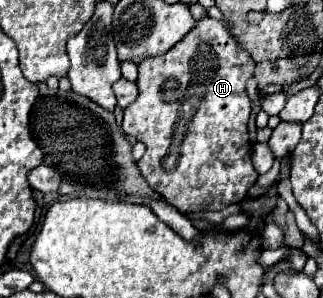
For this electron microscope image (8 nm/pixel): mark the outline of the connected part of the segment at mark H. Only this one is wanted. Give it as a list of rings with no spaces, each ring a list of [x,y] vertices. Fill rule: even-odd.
[[[202,16],[196,22],[196,28],[192,28],[180,44],[172,46],[162,56],[144,60],[144,64],[138,66],[138,72],[136,84],[140,96],[124,108],[122,128],[128,136],[146,144],[146,154],[138,160],[138,170],[150,188],[184,214],[200,212],[204,208],[220,210],[220,206],[238,204],[258,178],[258,172],[248,156],[250,100],[246,94],[246,84],[254,76],[254,60],[250,54],[238,46],[220,20]]]

